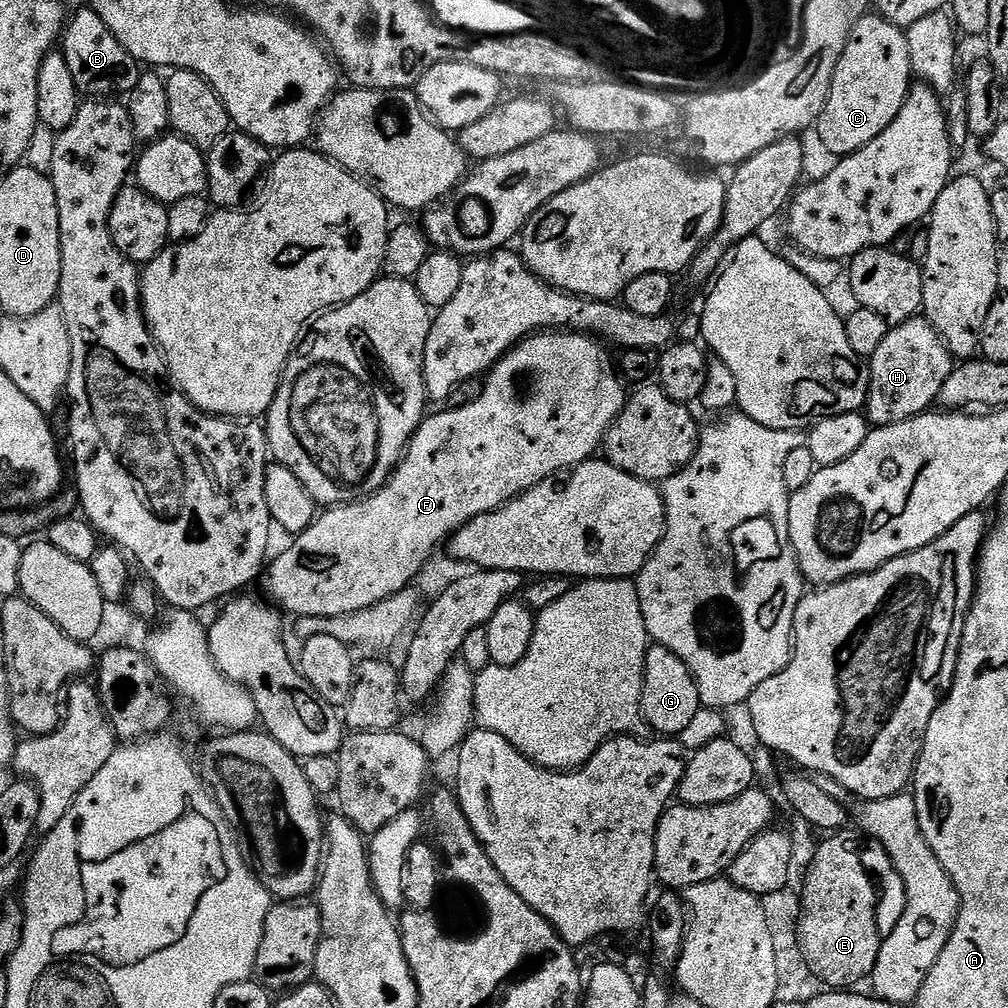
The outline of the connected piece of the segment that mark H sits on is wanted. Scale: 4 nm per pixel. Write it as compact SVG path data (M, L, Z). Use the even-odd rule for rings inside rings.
M913 318L889 327L886 338L882 338L882 346L874 350L866 368L869 425L897 424L929 411L939 401L942 386L946 378L950 378L953 367L952 353L927 320Z

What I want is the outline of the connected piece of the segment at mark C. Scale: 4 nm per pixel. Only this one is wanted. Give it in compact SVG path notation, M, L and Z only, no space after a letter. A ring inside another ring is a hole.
M865 14L854 26L842 58L838 58L830 94L814 125L825 150L833 152L833 157L843 158L874 142L898 118L898 110L902 110L902 102L906 102L913 83L905 29L894 26L879 14Z

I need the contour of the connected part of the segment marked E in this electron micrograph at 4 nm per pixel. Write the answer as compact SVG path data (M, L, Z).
M832 834L816 848L812 865L804 872L802 906L798 922L798 942L810 970L820 979L821 985L832 990L848 990L859 980L867 981L878 962L882 931L876 921L876 888L860 861L860 856L843 840L843 835Z

